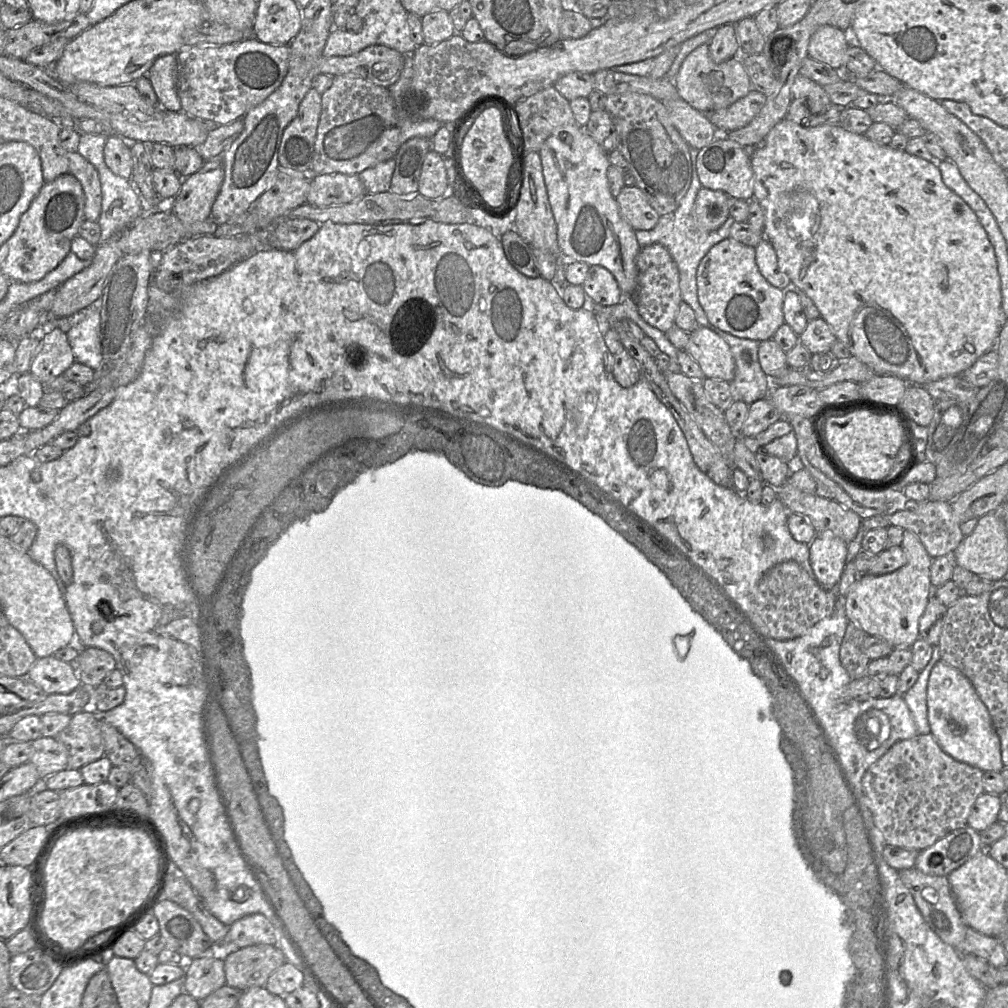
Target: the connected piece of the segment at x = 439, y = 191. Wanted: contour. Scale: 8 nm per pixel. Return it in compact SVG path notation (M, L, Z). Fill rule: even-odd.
M432 149L425 156L422 164L418 193L429 199L440 199L448 193L443 157Z

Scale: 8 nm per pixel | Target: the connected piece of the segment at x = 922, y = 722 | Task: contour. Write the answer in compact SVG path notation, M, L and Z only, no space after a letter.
M939 644L933 646L933 653L929 663L919 673L914 686L904 694L904 700L911 712L918 734L927 735L931 732L927 712L927 687L931 671L940 661Z

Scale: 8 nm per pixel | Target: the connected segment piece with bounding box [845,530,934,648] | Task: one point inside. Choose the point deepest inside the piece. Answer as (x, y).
(889, 606)

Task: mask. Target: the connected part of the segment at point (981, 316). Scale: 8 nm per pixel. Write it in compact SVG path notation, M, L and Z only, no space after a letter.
M786 118L774 126L766 138L754 147L750 159L753 170L752 197L756 198L764 212L764 239L772 244L781 271L814 302L821 317L837 339L849 348L852 356L868 365L875 374L894 375L909 384L923 386L948 376L961 375L982 355L995 348L1000 331L1007 320L1002 308L995 251L975 212L943 183L936 161L927 161L905 150L878 144L864 134L849 132L840 125L809 128Z

